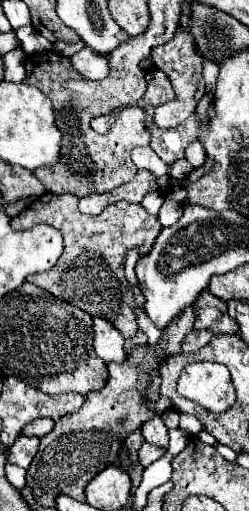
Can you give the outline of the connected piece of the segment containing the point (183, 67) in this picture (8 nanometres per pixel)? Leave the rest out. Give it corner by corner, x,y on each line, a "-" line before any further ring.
178,27
174,39
170,39
166,45
162,47
156,47
152,51
152,61
158,69
162,69
174,91
176,91
176,99
160,105
156,111
154,111
154,122
161,128
173,128
180,124
183,120
187,119
194,113
198,101
204,97
204,81
202,81
202,59
200,55
196,53
196,47
194,47
194,39
188,35
186,29

